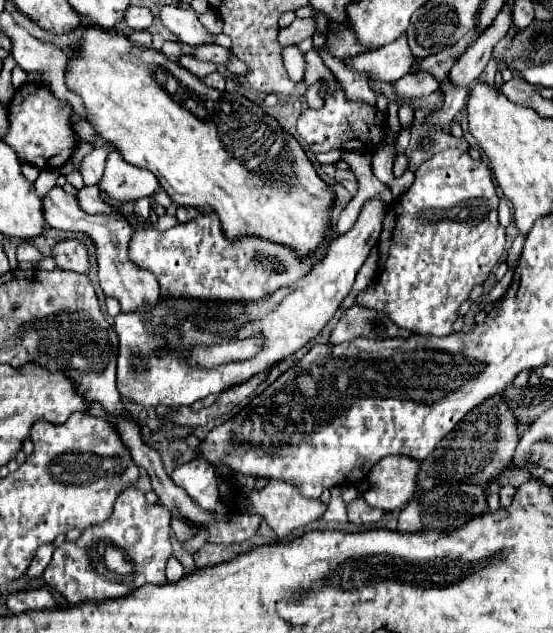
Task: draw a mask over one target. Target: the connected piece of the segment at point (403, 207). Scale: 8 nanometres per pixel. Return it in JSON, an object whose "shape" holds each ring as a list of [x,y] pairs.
{"shape":[[[445,149],[425,161],[415,171],[411,189],[389,207],[383,219],[383,231],[377,243],[379,269],[377,283],[359,293],[357,303],[387,313],[399,327],[421,335],[451,335],[459,305],[471,289],[491,275],[505,249],[505,229],[497,221],[499,197],[493,185],[491,169],[485,161],[475,161],[467,151]]]}

